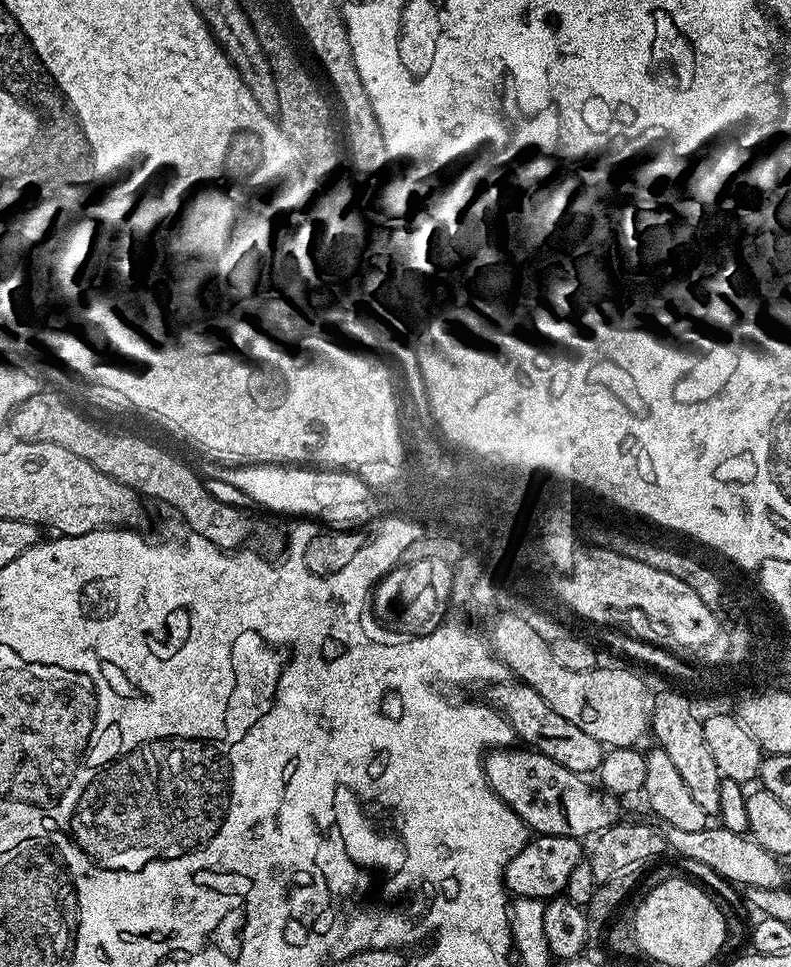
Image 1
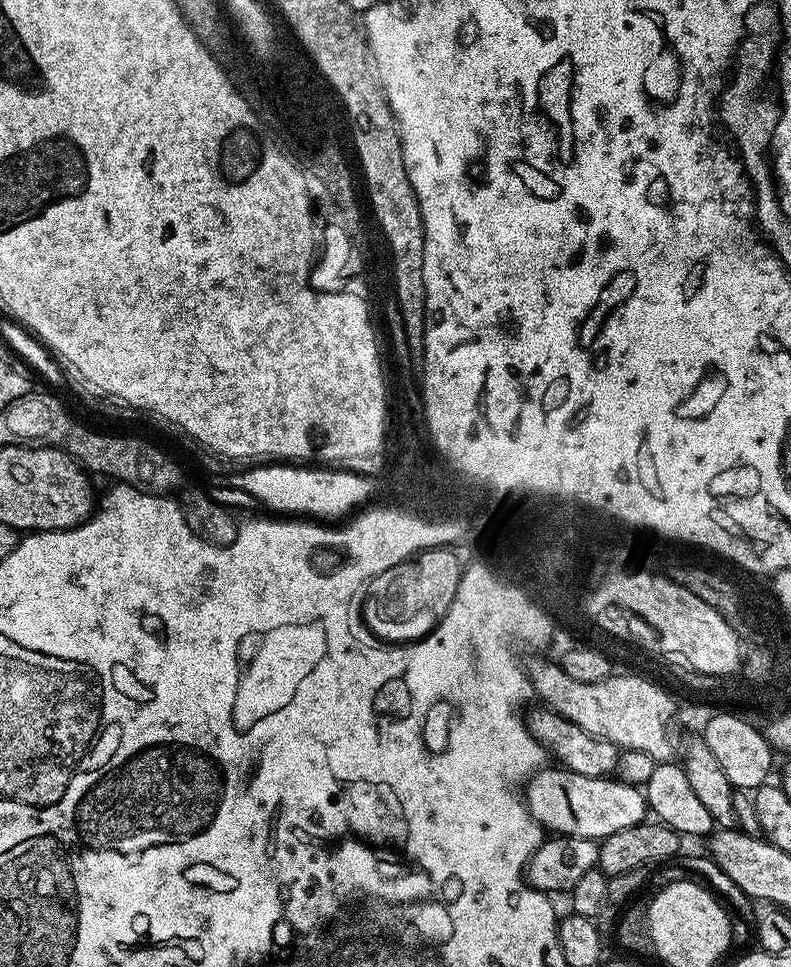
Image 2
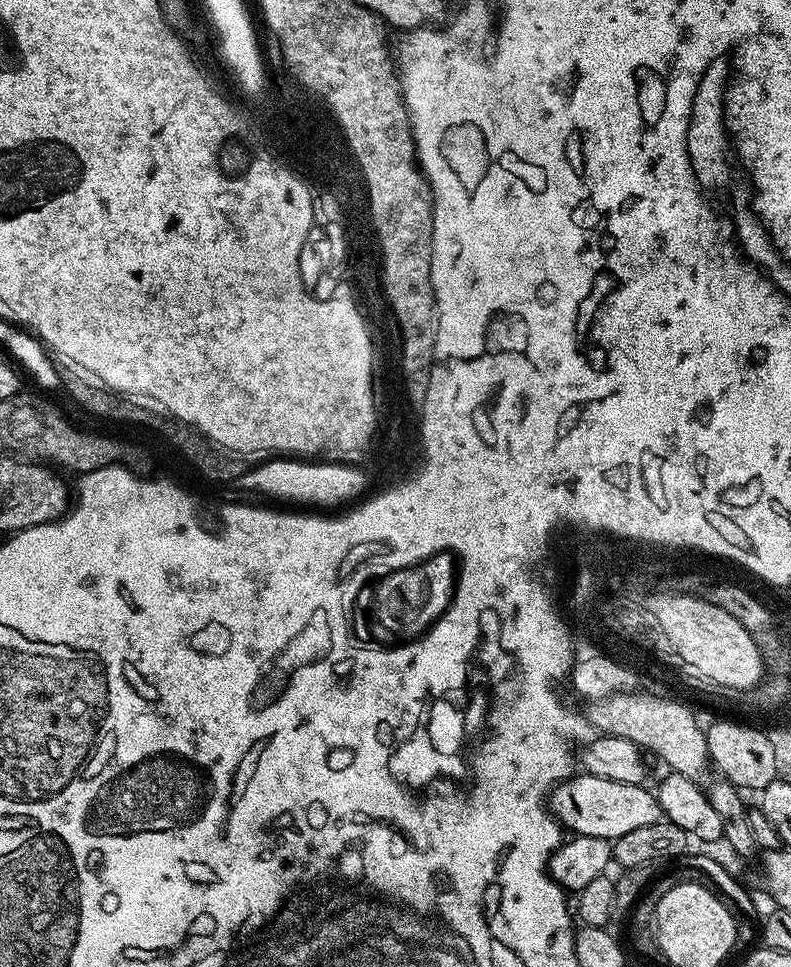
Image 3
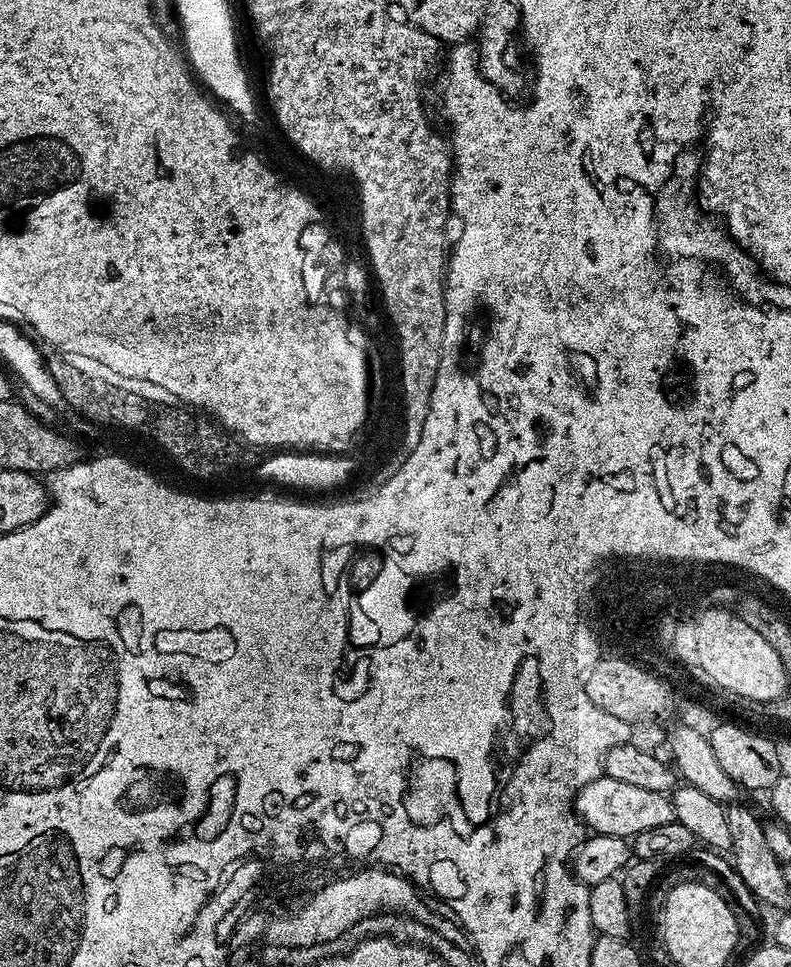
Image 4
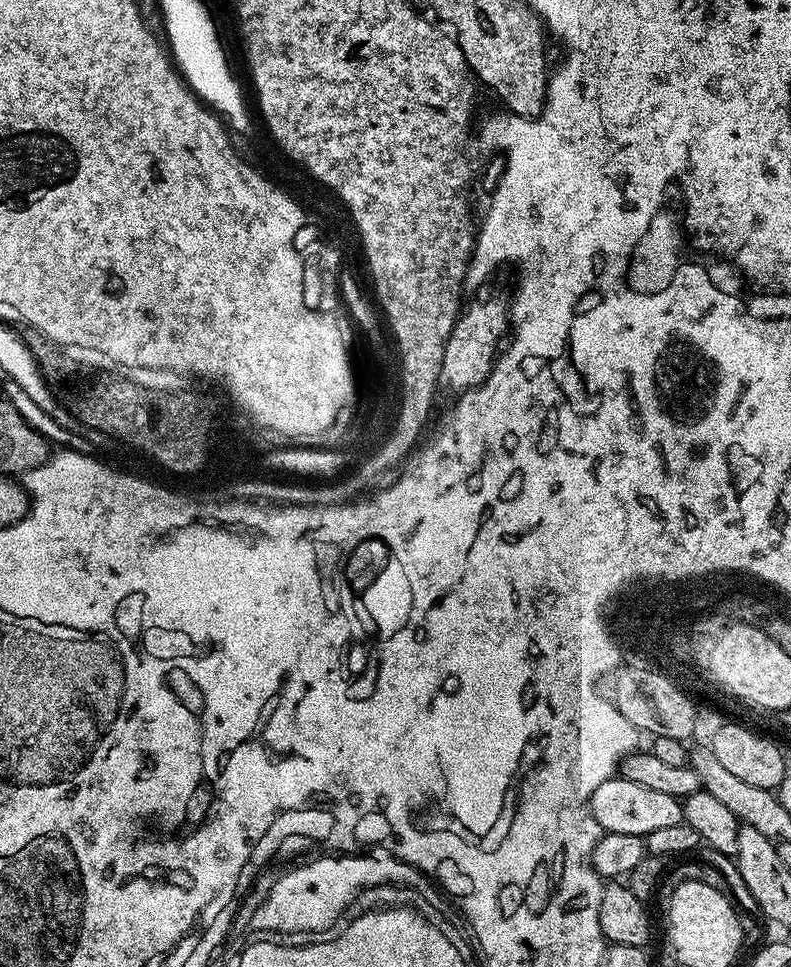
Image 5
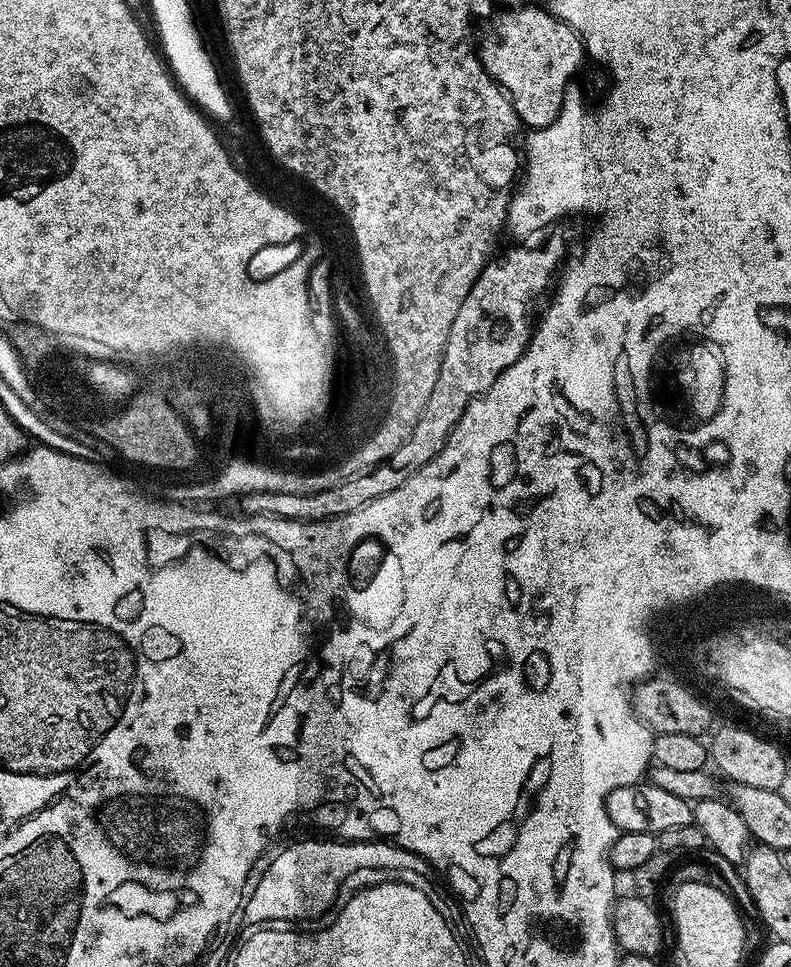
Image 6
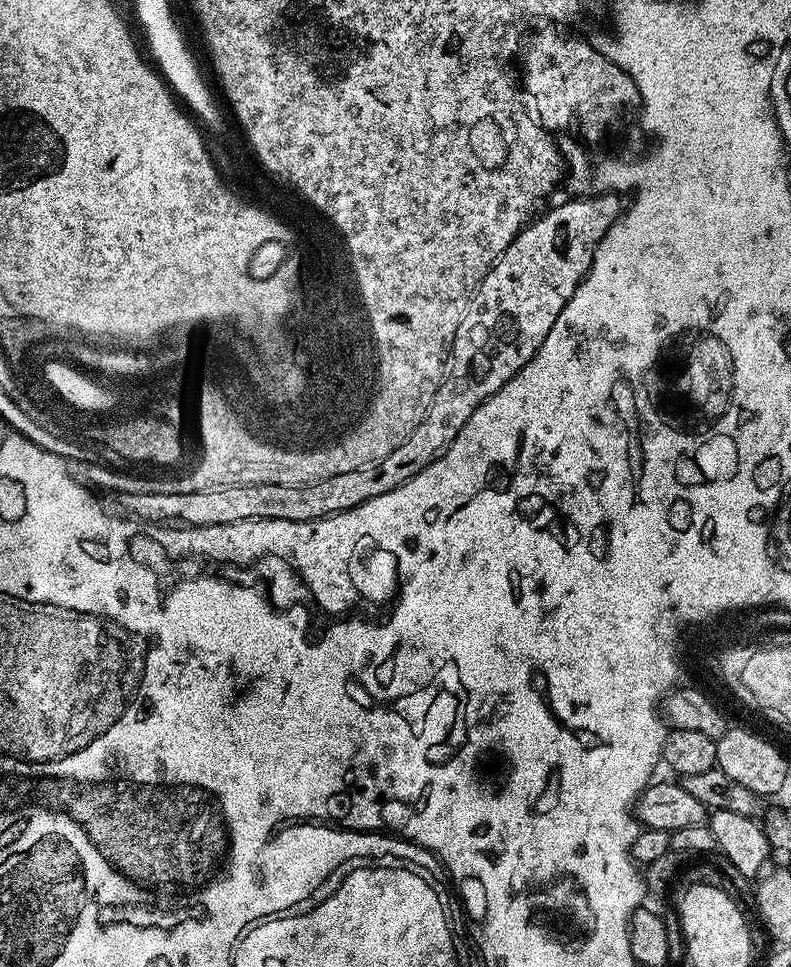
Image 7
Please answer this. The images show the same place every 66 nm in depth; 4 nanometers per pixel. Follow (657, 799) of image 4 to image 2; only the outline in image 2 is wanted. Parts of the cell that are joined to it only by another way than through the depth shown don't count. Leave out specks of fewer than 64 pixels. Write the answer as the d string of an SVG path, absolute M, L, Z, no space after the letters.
M545 766L535 772L522 792L530 814L541 828L549 833L558 836L577 836L599 842L610 834L618 834L618 830L626 830L635 824L645 823L650 809L645 793L637 785L626 784L617 778L590 778L577 772L570 772L563 766L555 767Z

